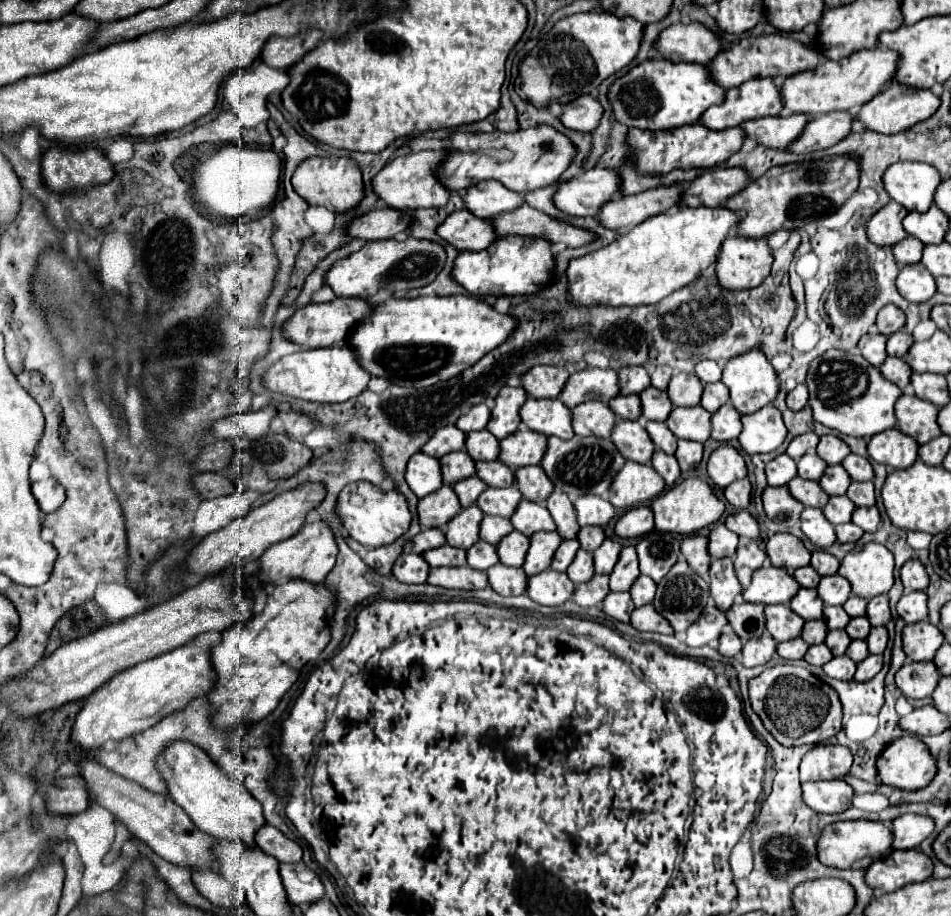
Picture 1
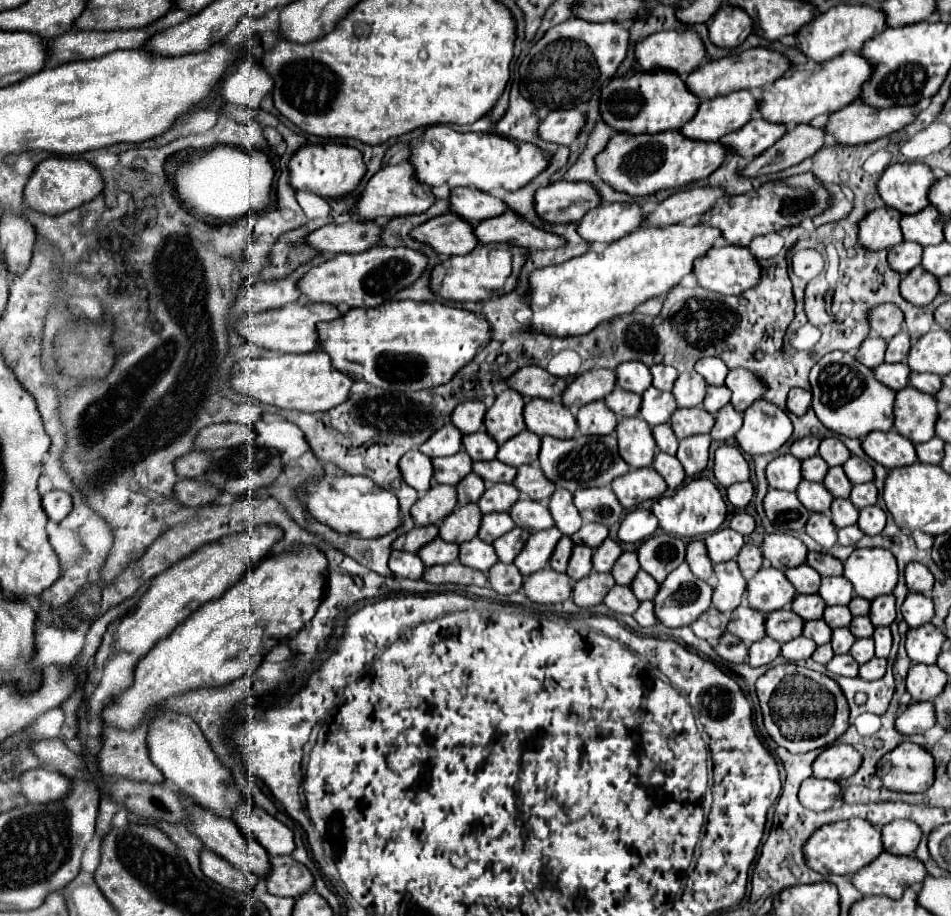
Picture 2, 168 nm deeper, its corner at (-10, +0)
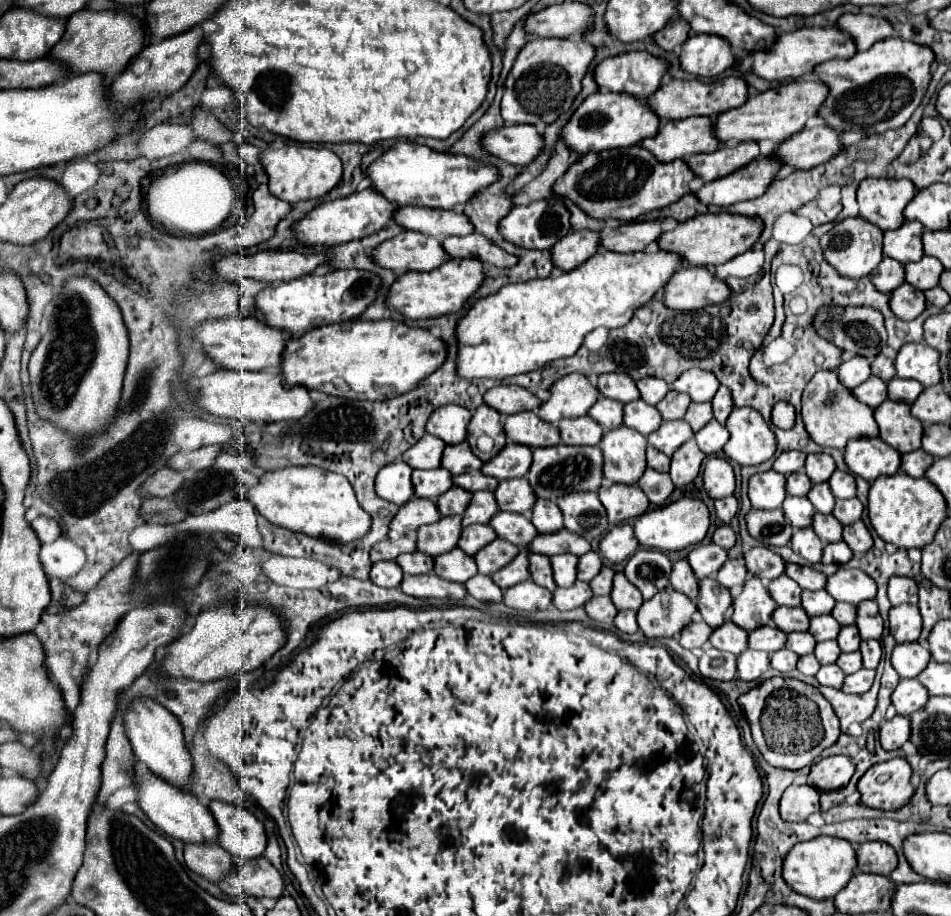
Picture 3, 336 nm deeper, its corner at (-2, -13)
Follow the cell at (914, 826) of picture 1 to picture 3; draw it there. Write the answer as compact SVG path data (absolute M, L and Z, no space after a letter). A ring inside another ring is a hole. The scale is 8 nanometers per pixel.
M861 843L855 849L857 857L857 871L861 873L875 873L875 875L891 875L897 867L897 855L885 843Z

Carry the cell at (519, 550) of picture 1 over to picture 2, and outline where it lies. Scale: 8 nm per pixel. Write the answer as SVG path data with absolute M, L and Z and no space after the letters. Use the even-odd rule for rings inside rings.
M513 528L511 532L507 532L499 540L495 540L493 546L495 546L495 552L497 552L499 560L505 562L505 564L511 564L517 558L517 554L523 550L527 538L529 538L529 532L527 530Z

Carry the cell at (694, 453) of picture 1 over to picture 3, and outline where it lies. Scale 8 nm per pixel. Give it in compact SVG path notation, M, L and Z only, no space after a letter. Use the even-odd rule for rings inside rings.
M689 439L687 443L683 443L675 455L671 457L671 481L675 487L683 487L687 483L691 483L701 469L701 461L703 461L705 453L697 447L695 439Z

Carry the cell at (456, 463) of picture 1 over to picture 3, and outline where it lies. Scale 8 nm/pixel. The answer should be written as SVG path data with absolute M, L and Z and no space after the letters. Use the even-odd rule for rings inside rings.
M443 467L439 469L431 469L431 471L419 471L415 469L411 475L413 481L413 491L417 497L425 497L435 501L441 493L445 493L447 489L451 489L451 473L443 471Z

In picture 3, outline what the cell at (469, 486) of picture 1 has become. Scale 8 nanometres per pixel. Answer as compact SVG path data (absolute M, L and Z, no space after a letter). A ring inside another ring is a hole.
M451 487L443 495L439 495L439 499L437 499L439 515L441 517L445 517L445 515L463 515L469 501L471 501L469 491L461 489L461 487Z

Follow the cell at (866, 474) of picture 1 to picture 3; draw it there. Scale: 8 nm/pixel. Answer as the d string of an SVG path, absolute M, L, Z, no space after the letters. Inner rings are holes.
M835 471L829 479L829 487L831 493L837 499L851 499L855 497L855 479L851 473L843 473L843 471Z

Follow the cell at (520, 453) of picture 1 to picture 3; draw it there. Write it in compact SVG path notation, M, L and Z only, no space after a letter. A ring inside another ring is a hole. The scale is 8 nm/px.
M507 443L491 461L483 463L481 473L503 481L513 477L525 477L529 467L531 467L531 449L519 443Z

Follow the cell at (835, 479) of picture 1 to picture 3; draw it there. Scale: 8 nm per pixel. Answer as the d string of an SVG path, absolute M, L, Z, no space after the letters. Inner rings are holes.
M829 483L813 485L807 497L809 497L809 501L813 503L813 507L815 507L819 513L831 513L833 507L835 507L835 497L831 495Z

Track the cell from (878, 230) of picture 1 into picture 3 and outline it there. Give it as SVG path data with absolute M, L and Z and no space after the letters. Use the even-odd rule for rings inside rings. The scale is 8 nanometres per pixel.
M849 217L839 221L829 233L825 233L821 237L821 249L823 249L823 257L825 261L843 277L851 277L851 279L859 279L869 275L879 261L883 259L883 233L879 231L879 227L867 223L861 217Z

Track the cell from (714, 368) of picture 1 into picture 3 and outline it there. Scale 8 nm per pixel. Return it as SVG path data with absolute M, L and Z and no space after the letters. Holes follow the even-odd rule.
M689 369L673 383L673 389L679 393L687 393L695 403L711 401L715 397L715 391L719 389L719 381L709 371Z

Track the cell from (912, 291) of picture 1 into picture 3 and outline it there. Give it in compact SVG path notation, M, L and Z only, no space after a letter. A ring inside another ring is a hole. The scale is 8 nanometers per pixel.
M903 283L895 291L891 291L889 307L899 319L911 321L911 319L919 317L925 309L923 291L915 291L915 287L911 287L909 283Z

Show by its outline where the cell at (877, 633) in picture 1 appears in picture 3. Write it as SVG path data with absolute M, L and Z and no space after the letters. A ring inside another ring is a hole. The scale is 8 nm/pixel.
M867 639L861 641L861 655L863 655L863 667L865 669L877 669L877 663L881 659L881 641L877 639Z

